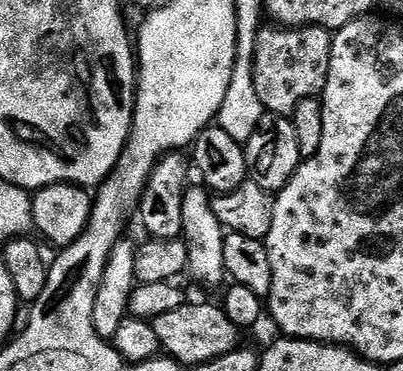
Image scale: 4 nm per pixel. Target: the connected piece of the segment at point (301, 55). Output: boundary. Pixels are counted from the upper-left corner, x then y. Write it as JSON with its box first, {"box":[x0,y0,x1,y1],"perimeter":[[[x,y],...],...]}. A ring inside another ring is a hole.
{"box":[254,25,333,117],"perimeter":[[[317,25],[304,29],[283,27],[261,28],[256,34],[254,51],[254,87],[265,112],[278,117],[290,117],[300,102],[319,98],[330,75],[330,51],[333,34]]]}

